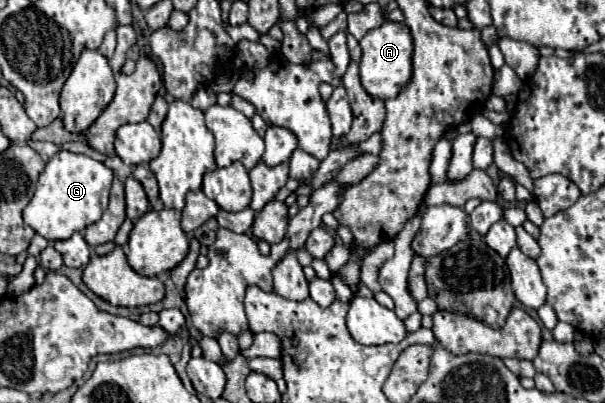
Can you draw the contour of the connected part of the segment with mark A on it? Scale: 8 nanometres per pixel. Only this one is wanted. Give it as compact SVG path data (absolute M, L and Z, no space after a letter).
M383 22L379 28L369 30L363 40L359 42L363 50L361 58L361 84L367 90L367 94L387 100L395 98L399 90L409 82L411 78L411 54L413 54L413 42L411 42L411 32L405 24L397 22Z

